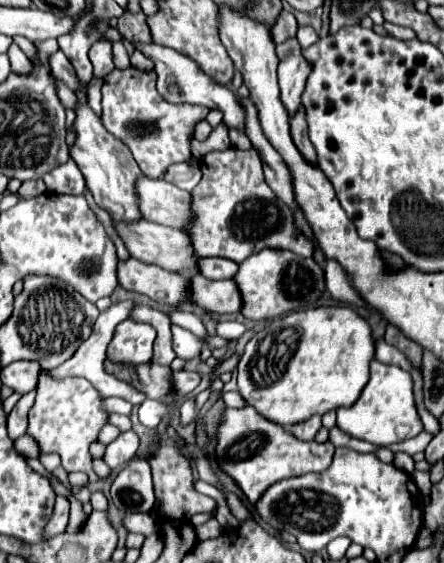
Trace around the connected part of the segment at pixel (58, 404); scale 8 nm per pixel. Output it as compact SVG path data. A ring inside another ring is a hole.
M41 370L35 386L35 402L29 410L27 434L37 442L39 454L59 454L61 466L67 472L83 470L89 474L91 482L97 482L99 476L93 470L93 458L89 446L97 442L99 430L107 424L109 412L101 408L103 396L93 388L91 382L83 378L55 378L49 372Z

